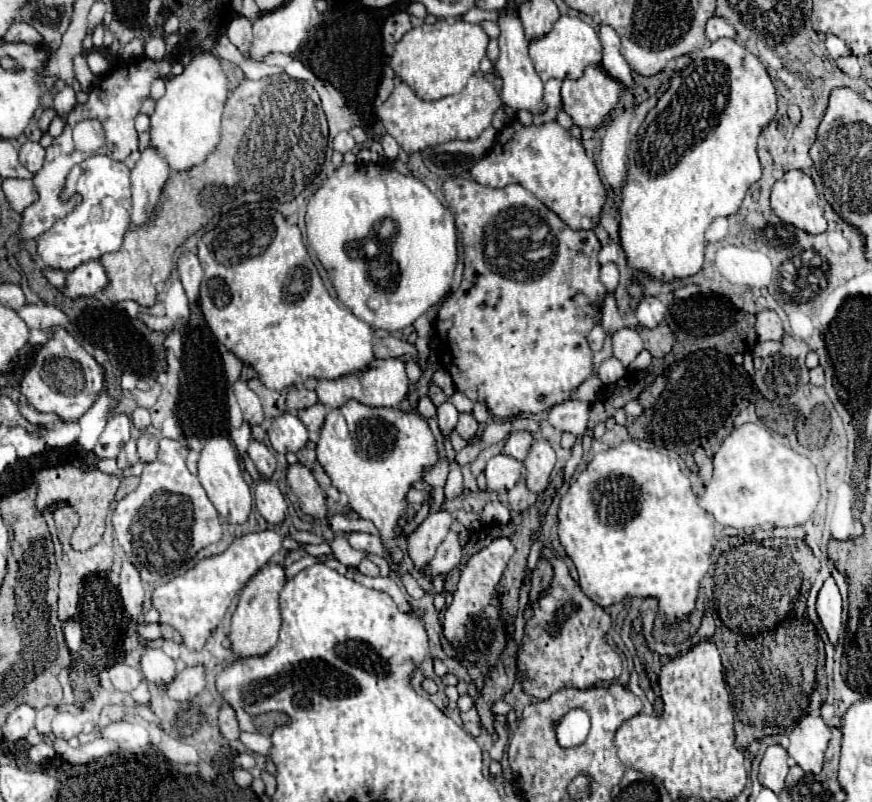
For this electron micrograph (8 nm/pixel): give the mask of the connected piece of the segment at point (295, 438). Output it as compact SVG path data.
M290 412L280 414L264 424L270 444L276 452L298 452L308 442L308 430L302 420Z

